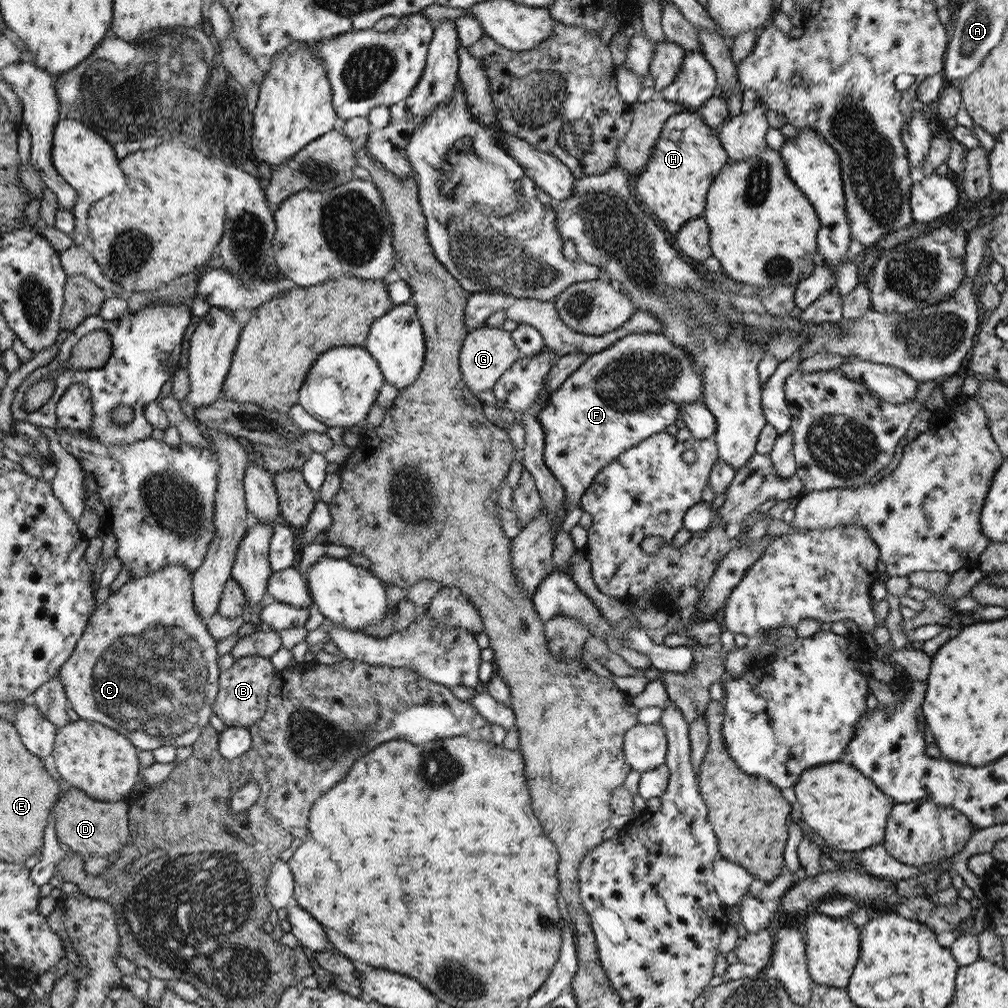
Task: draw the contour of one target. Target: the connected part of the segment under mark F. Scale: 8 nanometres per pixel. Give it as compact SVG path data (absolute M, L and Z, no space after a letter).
M661 333L624 336L612 347L590 354L587 361L570 374L558 390L553 390L537 409L537 419L545 436L544 462L565 490L566 498L580 507L583 493L593 485L597 474L605 466L653 434L665 431L677 418L681 418L682 405L695 402L703 404L703 384L701 370L693 366L691 354L676 347L672 339Z

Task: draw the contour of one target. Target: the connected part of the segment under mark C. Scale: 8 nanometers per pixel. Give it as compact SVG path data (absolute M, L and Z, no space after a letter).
M165 566L157 572L149 574L144 578L130 578L116 592L112 592L108 599L102 603L94 614L90 615L89 624L82 633L81 640L77 642L69 660L61 666L60 680L64 686L68 706L74 709L81 720L93 721L108 726L111 730L118 731L129 740L138 750L154 751L160 746L184 747L192 746L198 736L212 717L212 702L218 694L218 674L220 668L216 664L216 640L212 638L200 614L197 613L196 600L193 598L193 575L185 569L185 566Z

